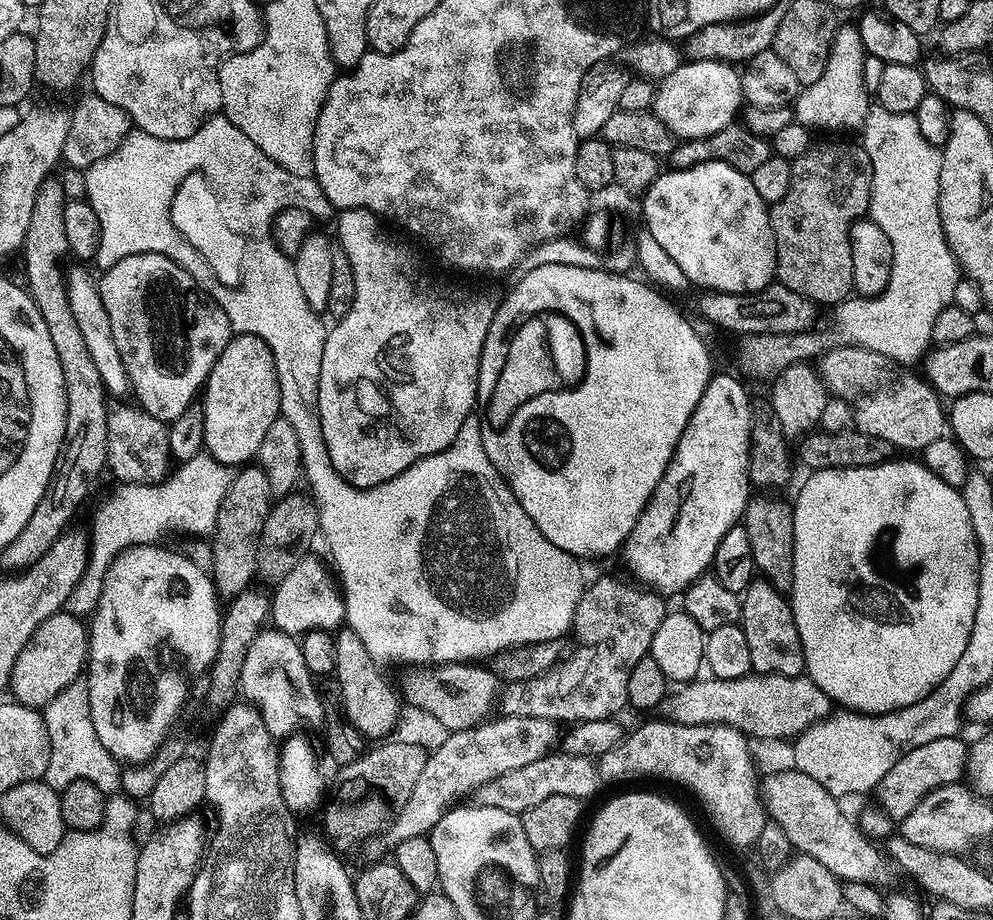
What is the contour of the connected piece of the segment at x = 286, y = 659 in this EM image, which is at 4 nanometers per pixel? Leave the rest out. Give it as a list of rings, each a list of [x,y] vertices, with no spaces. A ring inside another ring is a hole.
[[[275,626],[265,627],[250,642],[250,650],[246,650],[246,663],[242,665],[242,678],[240,679],[240,696],[247,703],[255,707],[262,716],[266,728],[274,738],[287,738],[297,731],[303,720],[324,719],[324,706],[321,693],[316,693],[317,681],[312,672],[306,670],[306,662],[302,658],[299,639],[295,635],[289,635],[280,631]]]

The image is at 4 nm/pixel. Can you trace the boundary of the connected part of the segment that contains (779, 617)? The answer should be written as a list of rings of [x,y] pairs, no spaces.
[[[756,578],[742,593],[740,627],[750,646],[752,672],[762,676],[798,676],[805,671],[802,638],[794,622],[789,597],[779,592],[771,580]]]

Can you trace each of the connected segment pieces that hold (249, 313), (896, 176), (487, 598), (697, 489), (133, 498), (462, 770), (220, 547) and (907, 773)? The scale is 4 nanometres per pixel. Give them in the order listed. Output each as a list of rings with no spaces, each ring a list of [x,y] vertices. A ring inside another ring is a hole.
[[[217,114],[185,140],[163,140],[139,130],[129,131],[118,150],[102,158],[102,162],[94,162],[84,177],[87,202],[94,214],[98,214],[100,223],[95,267],[103,270],[130,254],[143,252],[157,252],[181,264],[219,304],[232,324],[233,333],[257,336],[270,346],[280,383],[280,416],[294,426],[298,436],[320,432],[318,378],[322,370],[326,324],[302,295],[292,260],[283,256],[272,241],[272,219],[282,210],[328,208],[330,205],[324,204],[326,194],[315,175],[290,174],[290,170],[282,170],[278,162],[262,158],[262,150],[258,150],[234,122]],[[248,164],[258,172],[250,176],[250,188],[240,188],[240,184],[246,184],[240,180],[240,168],[250,168]],[[190,178],[200,178],[204,182],[204,192],[210,194],[210,198],[214,196],[216,204],[240,204],[242,212],[240,216],[230,216],[230,224],[236,222],[230,240],[214,246],[206,244],[206,252],[186,236],[174,218],[176,198]],[[266,194],[272,196],[270,208],[266,208]],[[210,250],[244,252],[242,258],[224,258],[218,254],[218,268],[224,268],[224,262],[228,262],[234,268],[230,274],[238,274],[238,278],[232,278],[232,282],[226,278],[222,280],[220,270],[214,266],[214,256],[208,256]],[[238,260],[242,264],[240,268]]]
[[[879,106],[869,107],[862,133],[862,143],[870,154],[872,163],[872,197],[868,203],[870,218],[875,224],[882,226],[886,238],[890,238],[890,246],[894,246],[890,282],[881,296],[843,300],[838,306],[840,325],[833,332],[816,330],[798,334],[743,337],[739,341],[740,349],[736,352],[736,364],[740,367],[739,375],[749,381],[752,379],[772,382],[788,367],[815,361],[832,348],[845,346],[869,348],[878,354],[886,354],[886,358],[899,364],[916,366],[920,359],[920,363],[925,359],[932,344],[934,318],[938,318],[938,314],[946,310],[946,306],[951,304],[954,298],[954,286],[958,286],[962,272],[956,263],[956,256],[946,242],[940,221],[941,149],[921,134],[915,115],[911,112],[898,114],[894,110],[886,110]]]
[[[470,415],[466,422],[462,422],[462,430],[458,430],[449,448],[422,458],[402,474],[373,488],[356,488],[352,484],[342,486],[342,482],[330,482],[326,478],[326,472],[312,474],[308,480],[320,480],[320,497],[315,503],[322,510],[322,540],[324,536],[329,550],[332,551],[332,560],[340,571],[338,580],[342,585],[347,627],[358,634],[358,638],[362,638],[366,650],[370,650],[370,654],[378,662],[406,660],[406,663],[418,666],[474,662],[482,659],[482,656],[490,658],[514,644],[559,640],[571,629],[576,607],[586,587],[586,579],[580,573],[581,561],[566,550],[554,546],[554,542],[550,542],[550,538],[546,538],[546,534],[542,534],[538,526],[534,526],[530,514],[522,510],[518,498],[514,498],[510,486],[501,478],[500,472],[494,462],[490,462],[482,446],[479,415]]]
[[[713,375],[709,379],[702,398],[698,398],[698,406],[694,406],[690,422],[686,422],[686,430],[682,430],[682,438],[678,438],[672,461],[622,545],[629,570],[657,593],[669,594],[674,590],[683,593],[689,584],[711,569],[718,542],[726,538],[726,530],[741,523],[744,507],[750,499],[748,442],[752,438],[752,405],[744,389],[745,381],[733,376]]]
[[[132,482],[116,488],[96,508],[92,516],[92,534],[90,533],[90,555],[79,582],[68,598],[66,610],[72,616],[91,617],[102,592],[102,582],[114,558],[127,548],[144,544],[144,484]]]
[[[500,716],[475,728],[448,732],[445,740],[429,751],[426,766],[422,766],[422,774],[418,774],[418,782],[414,782],[414,791],[396,813],[396,819],[379,835],[363,842],[365,858],[368,862],[379,861],[387,857],[384,856],[387,852],[388,855],[395,853],[398,842],[406,842],[406,838],[415,836],[428,836],[458,796],[473,793],[486,782],[510,774],[510,770],[519,770],[521,766],[547,756],[558,744],[556,728],[557,725],[546,718]]]
[[[244,466],[235,473],[233,484],[218,509],[216,529],[210,536],[213,550],[210,575],[216,585],[217,597],[231,598],[247,592],[251,585],[248,583],[257,579],[259,536],[262,534],[272,499],[272,487],[259,466]]]
[[[959,735],[950,738],[938,738],[934,742],[926,742],[926,746],[918,746],[915,750],[910,750],[910,754],[902,754],[890,770],[886,770],[886,778],[874,790],[877,796],[878,806],[894,822],[902,821],[906,814],[926,798],[930,790],[934,790],[943,784],[959,784],[964,780],[964,767],[968,761],[968,744],[960,741]]]

